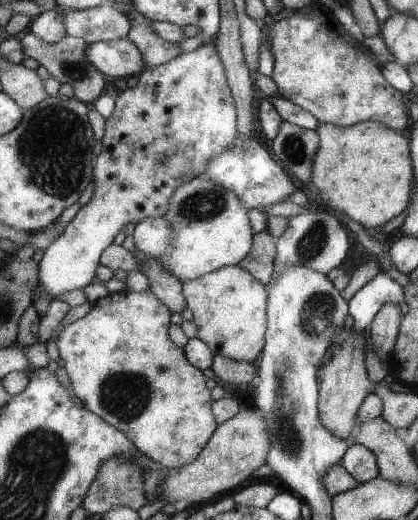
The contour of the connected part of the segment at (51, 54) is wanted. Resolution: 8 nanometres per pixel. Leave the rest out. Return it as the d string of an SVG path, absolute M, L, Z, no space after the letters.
M29 30L28 34L20 39L20 44L26 57L38 61L50 75L60 80L61 84L70 85L75 92L74 97L80 101L92 106L101 95L106 93L110 79L107 79L92 62L88 62L88 56L86 56L88 43L84 38L67 35L60 43L48 44Z

